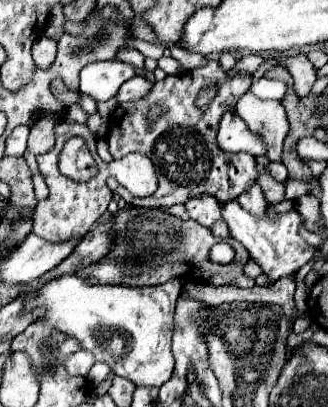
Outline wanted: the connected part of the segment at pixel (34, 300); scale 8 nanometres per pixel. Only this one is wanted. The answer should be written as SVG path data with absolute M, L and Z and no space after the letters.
M64 275L64 279L54 279L44 287L40 287L36 293L30 293L26 299L26 307L30 309L44 307L46 309L44 317L52 327L76 337L86 351L94 353L96 361L108 363L116 375L130 379L134 385L160 387L170 379L174 371L170 345L174 331L174 309L176 299L180 297L180 289L182 279L170 279L168 283L156 287L124 287L124 285L108 287L108 285L88 285L80 275Z

